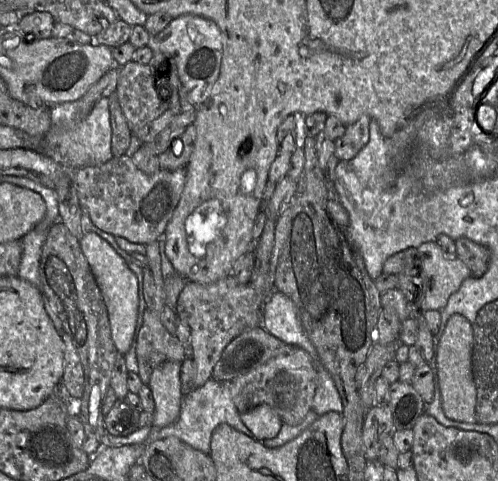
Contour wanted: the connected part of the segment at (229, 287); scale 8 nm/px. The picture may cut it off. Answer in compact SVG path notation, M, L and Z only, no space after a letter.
M232 275L211 283L188 282L179 294L176 313L191 329L189 347L195 362L193 388L204 385L212 378L215 364L229 342L246 329L253 312L260 310L265 302L249 282L239 284Z

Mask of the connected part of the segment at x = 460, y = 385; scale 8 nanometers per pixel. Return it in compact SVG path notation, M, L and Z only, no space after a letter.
M453 314L447 321L437 348L437 368L444 414L452 420L474 423L477 390L472 372L473 326L463 315Z

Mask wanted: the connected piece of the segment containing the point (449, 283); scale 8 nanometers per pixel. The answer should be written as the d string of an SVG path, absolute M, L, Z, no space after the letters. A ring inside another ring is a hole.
M437 241L423 243L417 250L421 276L420 311L441 311L471 272L459 258L448 259Z

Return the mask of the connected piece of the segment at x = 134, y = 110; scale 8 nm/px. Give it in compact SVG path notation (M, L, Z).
M129 61L119 69L116 94L131 130L137 130L169 109L155 88L153 66Z

